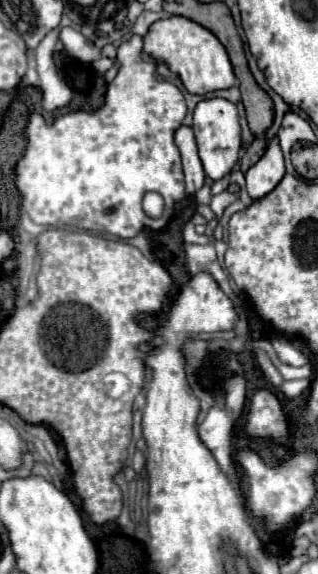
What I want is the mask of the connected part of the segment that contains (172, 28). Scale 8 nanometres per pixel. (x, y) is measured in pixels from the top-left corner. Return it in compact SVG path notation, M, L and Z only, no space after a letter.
M183 16L157 20L155 24L151 24L143 42L143 52L155 60L163 60L171 72L179 74L183 86L191 94L209 94L215 90L231 88L235 84L235 74L223 44L219 44L219 40L215 40L215 36L207 32L207 28L199 28L199 24L195 24L193 20L183 20Z

